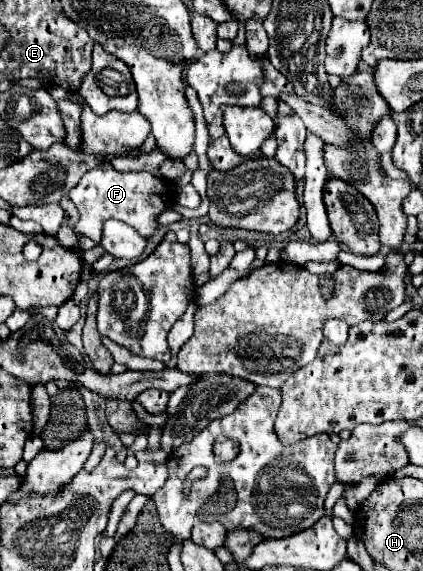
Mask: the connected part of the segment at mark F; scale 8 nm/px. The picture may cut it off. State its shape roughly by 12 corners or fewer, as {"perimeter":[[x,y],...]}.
{"perimeter":[[110,163],[71,190],[77,238],[101,240],[103,222],[155,232],[169,184]]}

